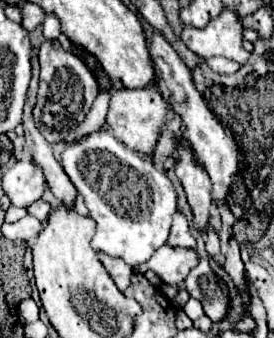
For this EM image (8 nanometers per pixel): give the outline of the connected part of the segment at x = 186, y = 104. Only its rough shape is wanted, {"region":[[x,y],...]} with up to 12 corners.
{"region":[[153,34],[149,54],[195,160],[213,182],[225,270],[247,296],[245,266],[227,206],[239,150],[195,90],[171,44]]}

